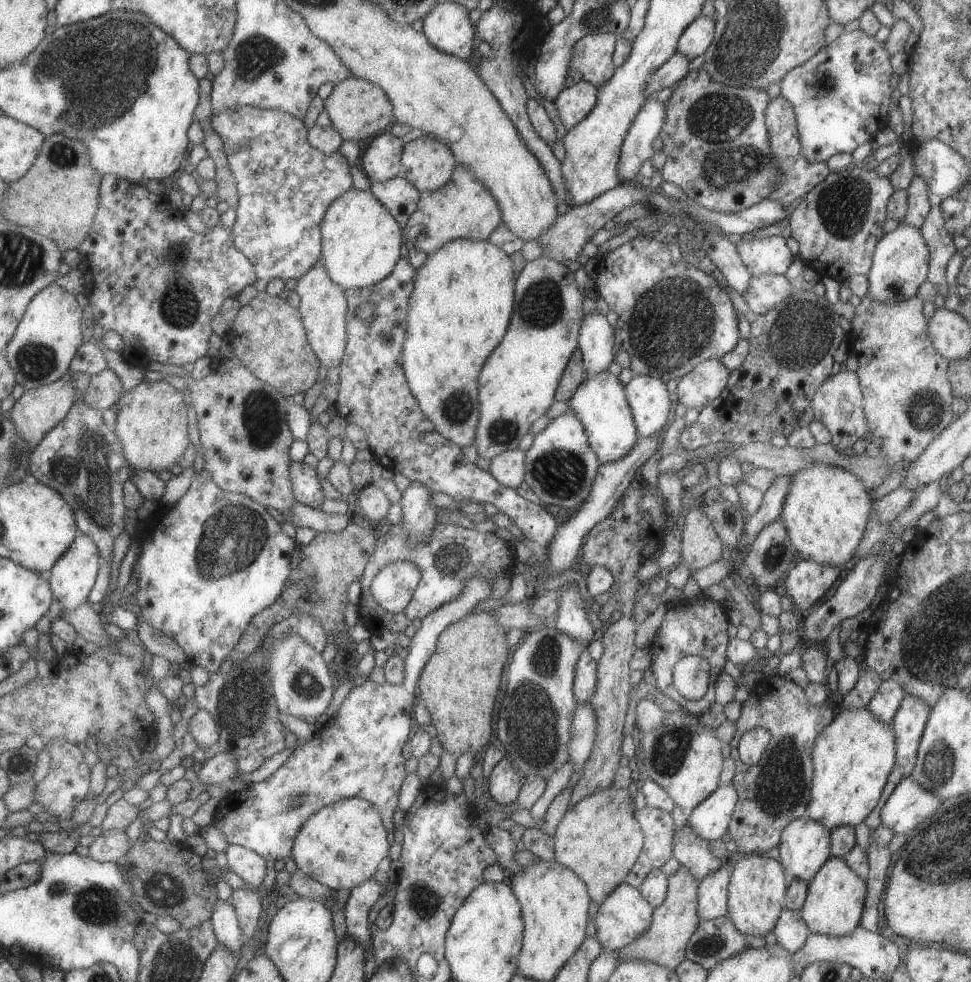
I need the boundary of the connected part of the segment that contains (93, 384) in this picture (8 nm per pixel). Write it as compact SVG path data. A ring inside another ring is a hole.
M107 367L100 374L92 376L84 396L80 398L86 406L92 406L92 408L104 412L113 408L123 393L122 380L118 374Z

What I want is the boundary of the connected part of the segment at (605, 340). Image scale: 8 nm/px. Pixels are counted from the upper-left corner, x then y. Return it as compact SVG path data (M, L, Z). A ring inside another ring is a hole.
M598 311L585 314L579 332L579 350L583 355L583 364L587 377L608 370L614 361L615 333L607 316Z

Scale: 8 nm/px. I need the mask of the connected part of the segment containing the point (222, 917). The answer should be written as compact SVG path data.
M216 898L211 920L218 944L222 944L238 957L246 939L240 929L236 910L231 906L230 901Z

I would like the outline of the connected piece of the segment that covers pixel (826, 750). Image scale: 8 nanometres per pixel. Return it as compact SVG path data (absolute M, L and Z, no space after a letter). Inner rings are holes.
M854 708L842 710L832 724L828 724L818 738L816 738L812 750L814 777L811 790L811 798L808 806L809 817L829 831L838 826L856 827L870 815L876 808L888 776L894 769L896 760L896 736L892 725L878 720L868 708Z

